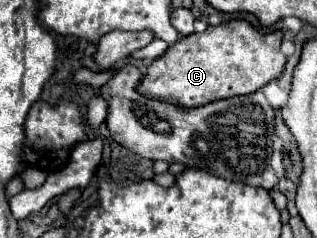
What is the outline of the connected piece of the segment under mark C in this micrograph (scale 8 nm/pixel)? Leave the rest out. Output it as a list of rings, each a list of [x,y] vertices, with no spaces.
[[[245,19],[207,27],[203,33],[191,33],[151,63],[139,85],[139,93],[181,107],[201,107],[217,99],[255,93],[285,69],[287,59],[279,49],[281,39],[281,31],[261,33]]]

